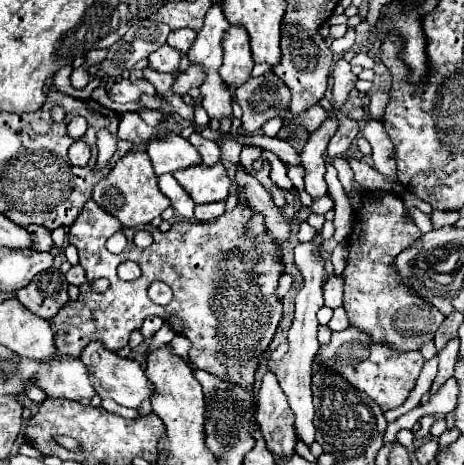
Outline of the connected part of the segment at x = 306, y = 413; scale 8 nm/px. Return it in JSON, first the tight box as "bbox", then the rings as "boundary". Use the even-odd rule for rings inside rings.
{"bbox":[273,232,325,446],"boundary":[[[321,232],[313,236],[311,242],[301,242],[295,246],[295,266],[303,276],[303,288],[297,292],[295,298],[295,318],[289,328],[289,350],[287,354],[273,364],[273,372],[287,396],[287,402],[295,414],[295,434],[307,446],[315,442],[315,426],[313,426],[313,398],[311,398],[311,366],[313,356],[319,350],[317,340],[317,310],[323,306],[323,282],[325,282],[325,258],[323,258],[323,238]]]}

